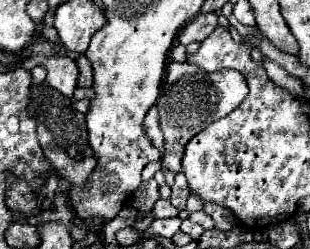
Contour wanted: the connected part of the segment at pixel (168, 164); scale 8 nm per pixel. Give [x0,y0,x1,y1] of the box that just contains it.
[157,62,249,174]

